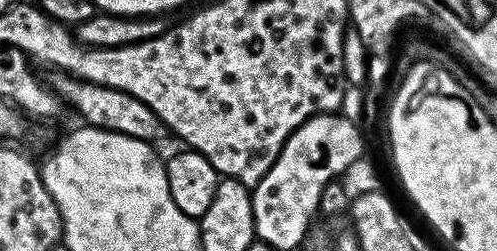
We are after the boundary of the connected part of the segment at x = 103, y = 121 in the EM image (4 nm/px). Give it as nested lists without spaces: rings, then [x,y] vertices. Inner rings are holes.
[[[56,69],[48,72],[48,86],[60,97],[62,104],[74,107],[82,115],[84,122],[91,127],[101,127],[105,131],[117,131],[120,135],[144,139],[146,143],[156,144],[157,139],[167,135],[167,128],[160,117],[143,101],[131,97],[127,92],[114,87],[100,87],[85,79],[74,79],[72,75]]]

